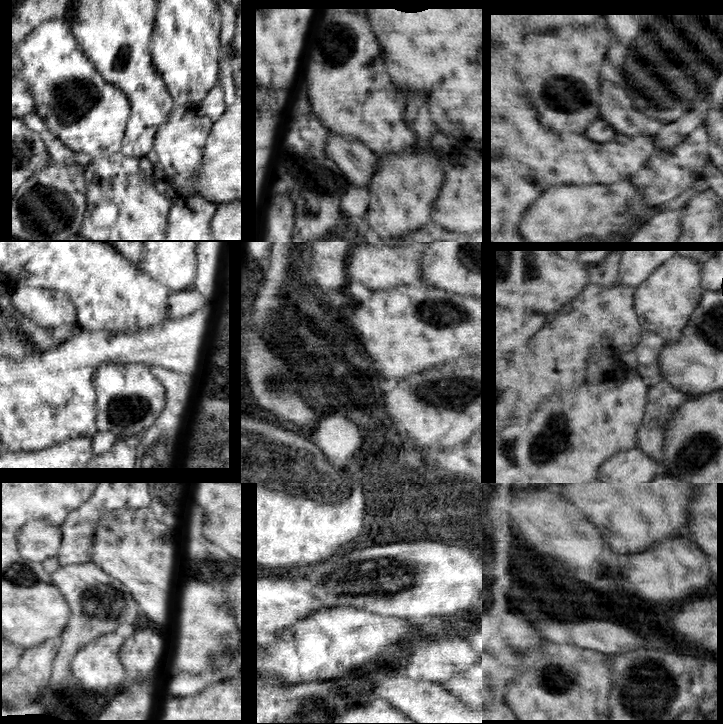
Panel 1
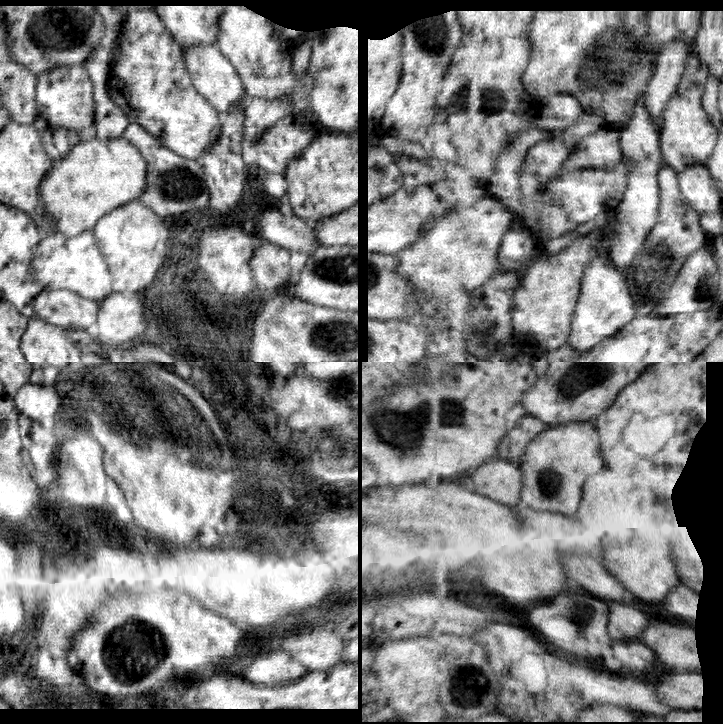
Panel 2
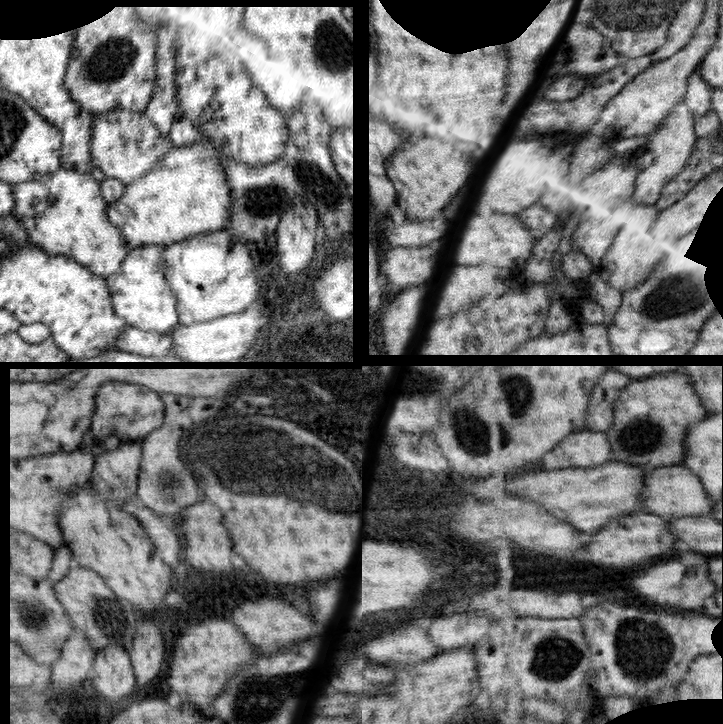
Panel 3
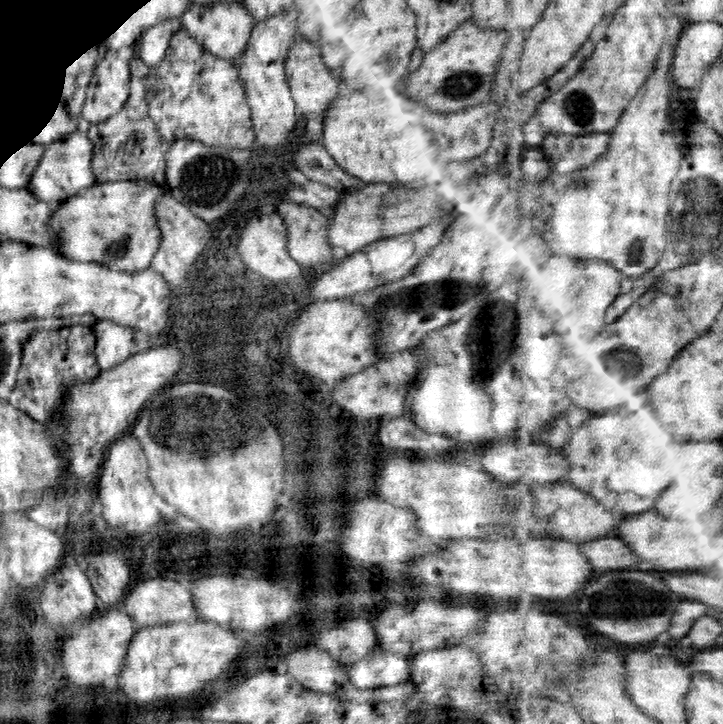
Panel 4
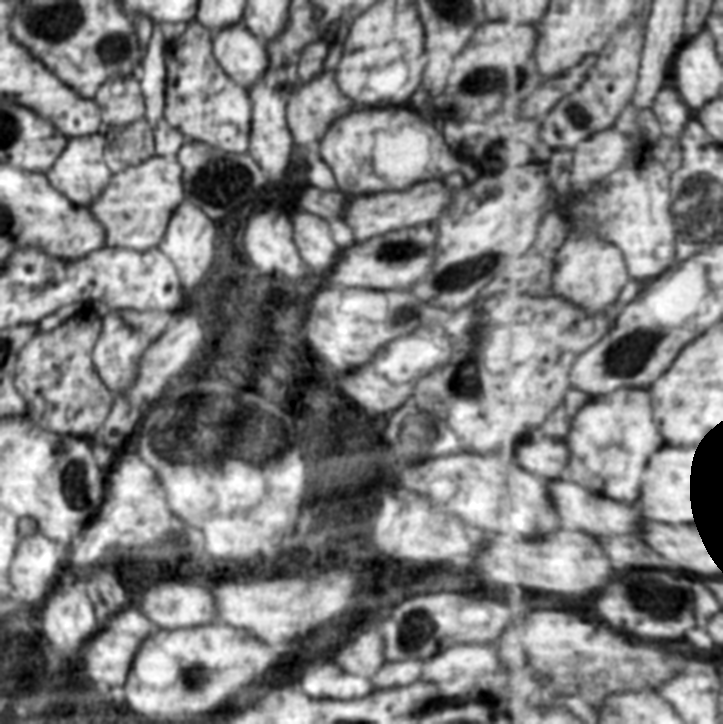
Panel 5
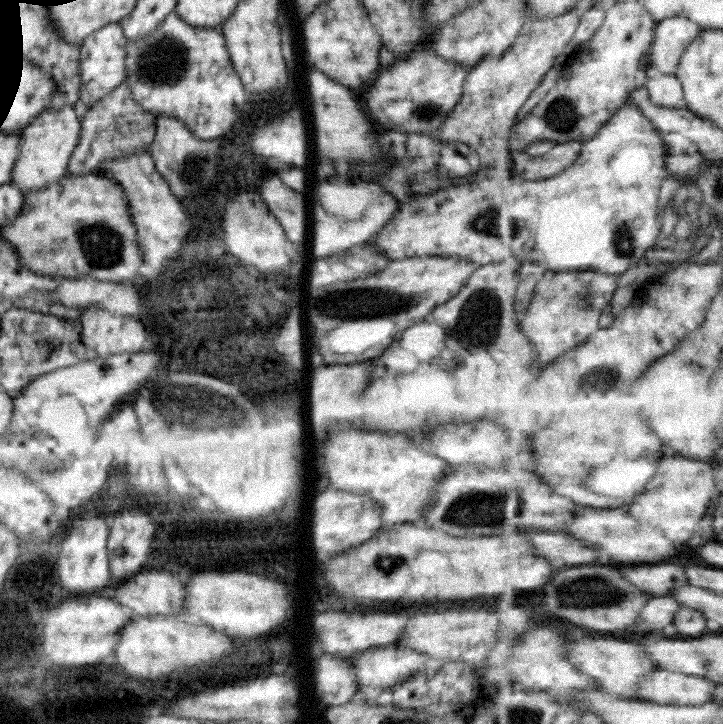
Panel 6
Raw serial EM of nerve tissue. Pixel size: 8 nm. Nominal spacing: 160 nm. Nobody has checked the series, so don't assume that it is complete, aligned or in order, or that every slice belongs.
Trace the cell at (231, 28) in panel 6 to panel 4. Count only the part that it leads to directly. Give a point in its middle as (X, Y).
(261, 70)

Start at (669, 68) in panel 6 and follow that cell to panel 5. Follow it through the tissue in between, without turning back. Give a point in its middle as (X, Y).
(699, 76)

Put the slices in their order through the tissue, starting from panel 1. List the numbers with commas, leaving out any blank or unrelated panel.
1, 3, 2, 5, 4, 6

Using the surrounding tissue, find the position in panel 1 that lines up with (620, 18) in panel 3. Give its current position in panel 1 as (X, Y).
(646, 88)

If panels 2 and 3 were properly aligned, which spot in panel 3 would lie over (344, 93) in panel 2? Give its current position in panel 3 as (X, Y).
(388, 66)

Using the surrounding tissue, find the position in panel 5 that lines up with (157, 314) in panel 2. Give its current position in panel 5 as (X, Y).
(233, 315)

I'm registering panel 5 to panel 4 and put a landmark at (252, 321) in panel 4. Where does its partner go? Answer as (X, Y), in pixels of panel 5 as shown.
(244, 309)

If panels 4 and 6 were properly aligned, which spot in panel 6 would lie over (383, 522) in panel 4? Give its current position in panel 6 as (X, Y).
(367, 517)

